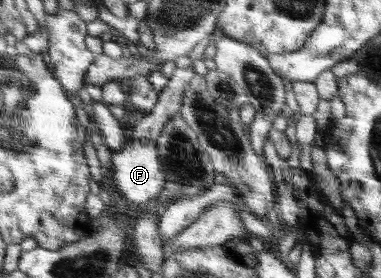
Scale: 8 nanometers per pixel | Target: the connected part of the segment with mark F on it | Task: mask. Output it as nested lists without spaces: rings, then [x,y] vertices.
[[[156,140],[128,141],[121,151],[112,154],[111,179],[118,192],[132,206],[145,205],[165,189],[165,172],[159,159]]]

